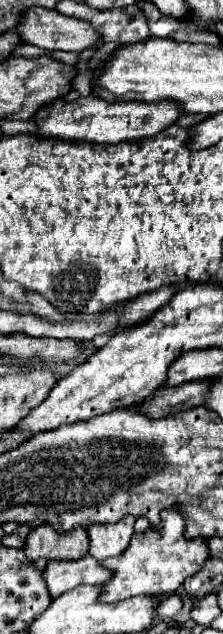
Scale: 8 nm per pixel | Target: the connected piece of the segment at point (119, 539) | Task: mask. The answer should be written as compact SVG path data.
M124 516L116 524L108 526L90 526L88 536L90 536L90 556L94 556L98 562L122 554L134 534L134 518Z

